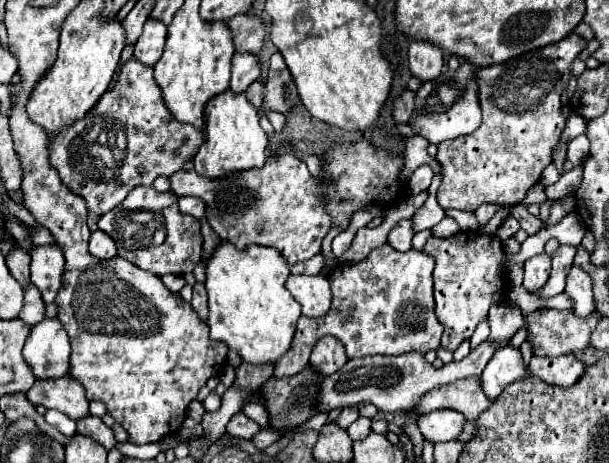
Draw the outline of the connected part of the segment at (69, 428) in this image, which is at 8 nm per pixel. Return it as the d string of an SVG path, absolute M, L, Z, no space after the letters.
M46 411L46 421L50 421L50 425L54 425L60 433L72 437L76 433L76 421L72 421L70 417L66 417L60 411Z

